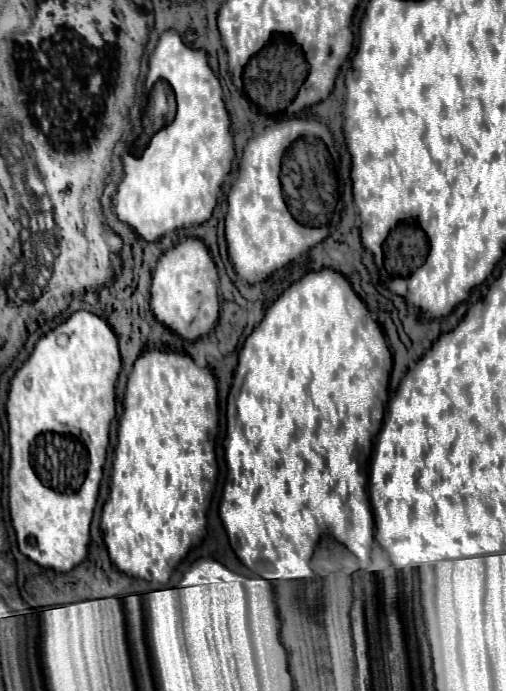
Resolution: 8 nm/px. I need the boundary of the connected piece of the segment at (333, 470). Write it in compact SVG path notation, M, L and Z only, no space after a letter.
M332 269L312 271L304 275L298 283L288 287L274 305L266 311L260 325L252 331L252 335L244 341L244 347L240 351L238 367L234 371L234 383L230 387L230 395L227 401L227 437L225 440L225 457L228 465L224 495L220 501L220 519L224 523L224 529L228 533L230 545L234 543L238 549L234 549L236 557L256 575L262 579L306 579L312 575L308 559L312 557L312 547L316 547L316 539L320 539L322 529L320 527L332 527L332 535L340 539L352 551L360 563L370 563L370 545L372 545L372 531L374 531L374 519L368 499L368 465L372 455L372 437L377 435L380 422L390 396L395 391L390 388L390 375L393 370L393 355L390 345L386 343L386 337L382 335L378 323L368 313L366 305L358 299L358 295L352 291L350 283Z

